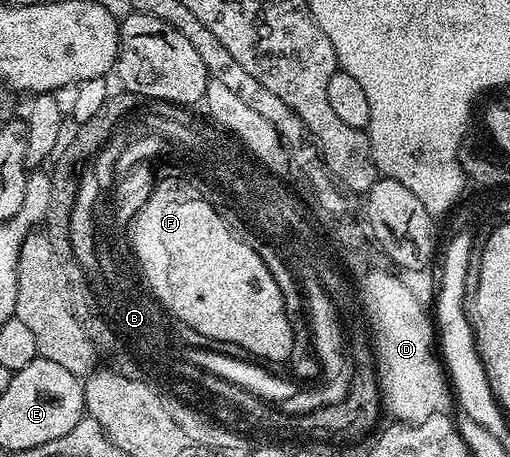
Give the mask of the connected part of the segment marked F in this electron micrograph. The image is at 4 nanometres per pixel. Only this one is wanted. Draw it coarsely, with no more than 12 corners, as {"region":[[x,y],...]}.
{"region":[[183,190],[147,199],[137,261],[202,338],[289,363],[284,296]]}

